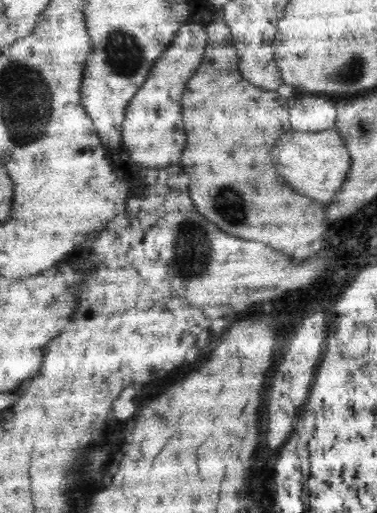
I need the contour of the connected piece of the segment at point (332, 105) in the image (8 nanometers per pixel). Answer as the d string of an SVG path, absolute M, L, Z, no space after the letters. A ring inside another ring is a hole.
M309 94L301 99L292 99L288 112L292 129L299 132L320 132L333 128L337 121L337 101Z

